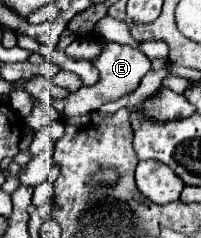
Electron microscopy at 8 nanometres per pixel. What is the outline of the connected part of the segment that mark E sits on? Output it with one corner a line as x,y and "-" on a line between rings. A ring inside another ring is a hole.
99,39
99,41
103,43
101,55
91,61
93,67
99,71
99,81
95,85
81,85
77,91
67,95
63,101
53,101
53,107
63,117
77,117
77,115
87,115
91,111
97,111
103,103
115,101
121,95
127,95
127,93
135,91
139,87
143,75
147,71
151,71
149,57
145,53
141,53
139,49
133,49
133,47
121,45
121,43
113,43
113,41
105,41
105,39

